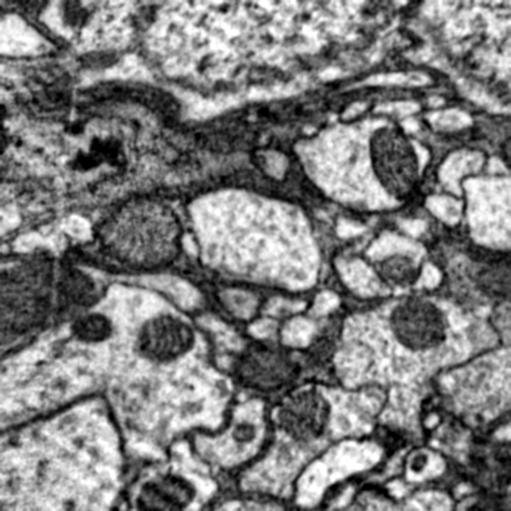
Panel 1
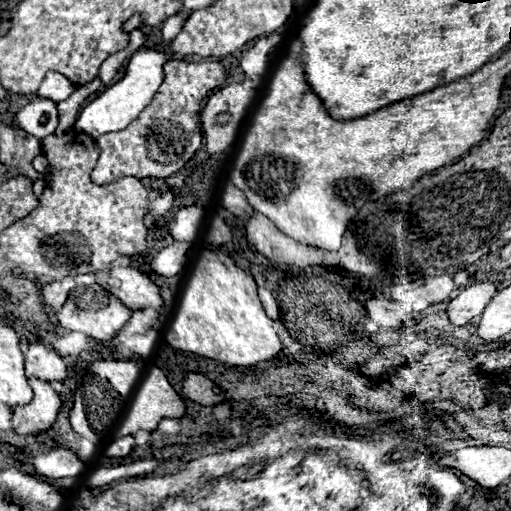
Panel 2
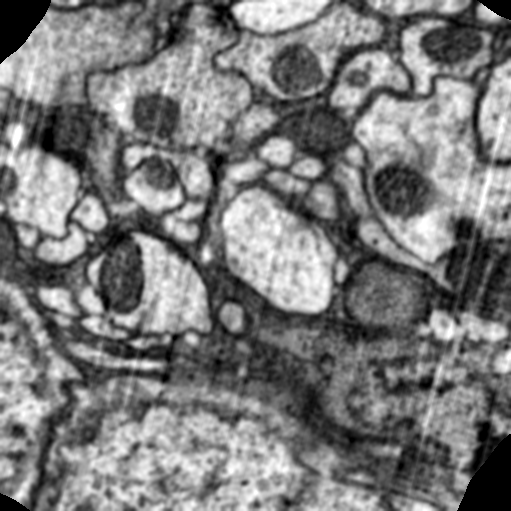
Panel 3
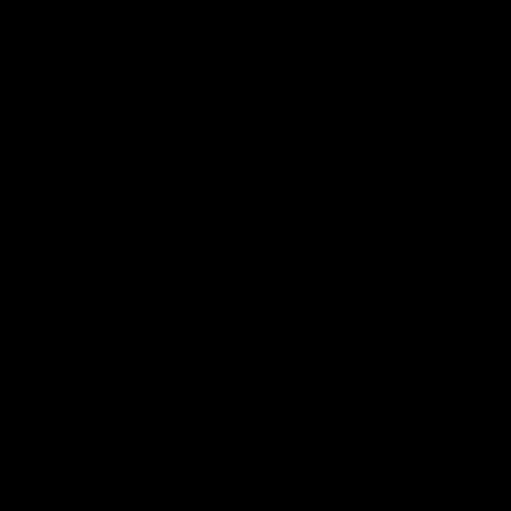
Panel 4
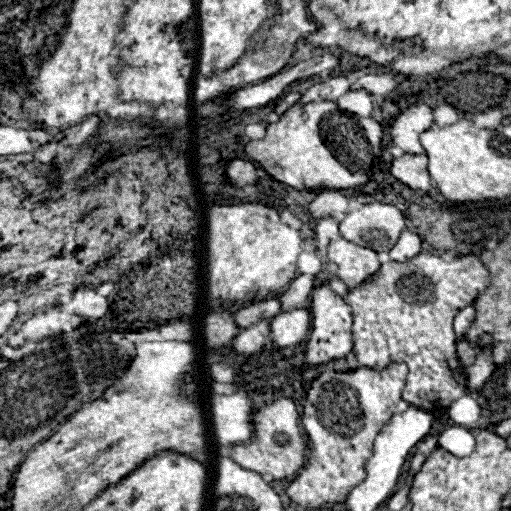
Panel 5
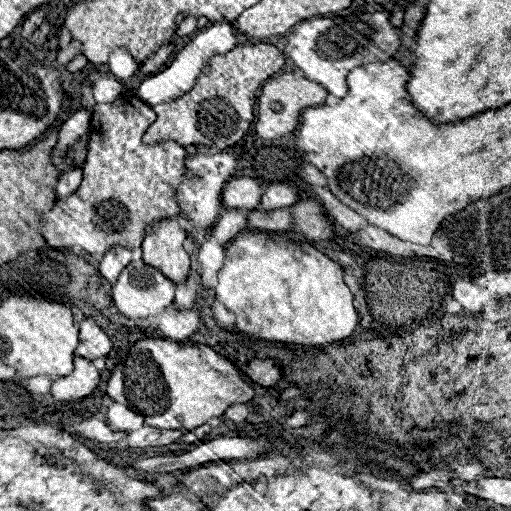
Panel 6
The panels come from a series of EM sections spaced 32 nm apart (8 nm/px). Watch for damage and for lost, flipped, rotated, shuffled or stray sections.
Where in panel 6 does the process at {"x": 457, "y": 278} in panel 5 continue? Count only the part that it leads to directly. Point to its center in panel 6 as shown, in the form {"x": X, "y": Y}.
{"x": 126, "y": 184}

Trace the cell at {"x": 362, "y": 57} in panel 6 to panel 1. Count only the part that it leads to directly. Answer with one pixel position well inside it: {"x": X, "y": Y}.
{"x": 182, "y": 485}

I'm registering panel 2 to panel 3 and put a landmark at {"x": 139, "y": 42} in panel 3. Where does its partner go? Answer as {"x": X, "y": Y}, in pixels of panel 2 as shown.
{"x": 16, "y": 199}

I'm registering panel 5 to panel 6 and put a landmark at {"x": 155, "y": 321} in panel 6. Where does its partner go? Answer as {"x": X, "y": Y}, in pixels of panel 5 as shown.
{"x": 353, "y": 204}

